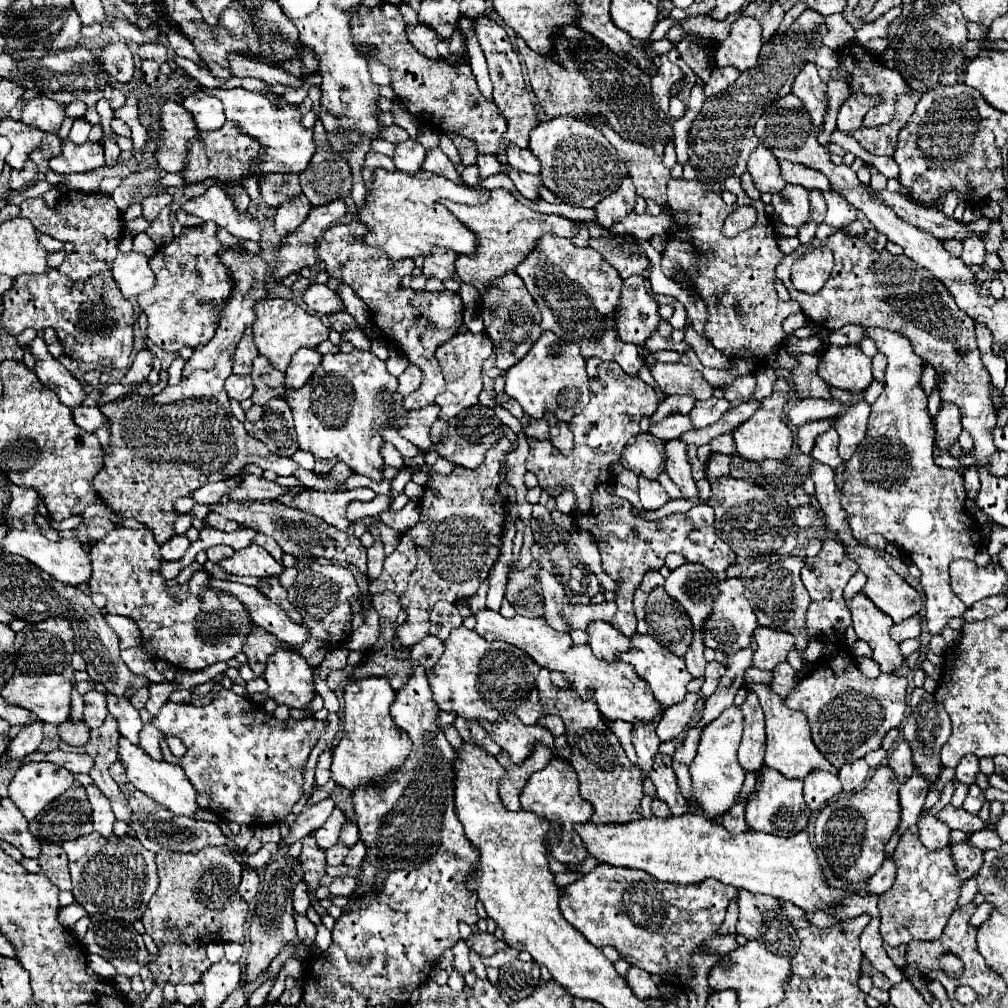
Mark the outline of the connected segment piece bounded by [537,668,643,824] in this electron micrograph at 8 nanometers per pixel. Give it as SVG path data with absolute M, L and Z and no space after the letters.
M541 668L537 676L537 690L543 702L543 716L557 714L565 722L565 736L571 744L573 756L571 766L579 776L579 794L593 804L593 824L627 824L641 818L641 798L643 798L643 778L635 764L629 762L619 738L605 726L597 704L577 698L575 690L557 688L551 682L551 670Z

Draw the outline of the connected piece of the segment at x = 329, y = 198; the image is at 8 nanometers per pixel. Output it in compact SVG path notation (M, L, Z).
M315 122L315 144L317 152L309 166L299 174L303 194L313 206L323 206L351 194L351 170L349 164L331 148L327 132L321 122Z

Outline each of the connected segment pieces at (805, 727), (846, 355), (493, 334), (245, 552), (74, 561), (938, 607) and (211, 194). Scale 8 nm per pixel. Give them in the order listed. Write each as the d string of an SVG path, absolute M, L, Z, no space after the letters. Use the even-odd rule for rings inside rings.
M751 684L747 688L751 688L759 696L759 704L761 704L761 708L765 712L765 733L767 739L765 766L775 768L783 776L797 778L797 780L805 780L805 776L811 774L813 770L829 770L831 774L839 774L839 770L833 764L829 764L827 758L823 758L823 754L813 744L811 732L809 732L809 722L807 722L807 716L803 712L785 708L783 698L779 694L775 694L775 692L771 692L767 684Z
M859 344L827 346L821 354L817 374L821 374L827 384L847 390L865 390L873 382L871 358L861 352Z
M513 272L505 274L503 278L497 278L487 288L487 294L483 294L481 302L479 302L479 314L485 322L485 332L489 334L493 344L497 346L495 366L499 366L501 370L507 370L513 364L517 364L525 356L525 352L529 352L531 346L543 334L543 330L539 326L541 324L541 312L537 308L535 300L527 294L525 282Z
M247 546L243 550L237 550L231 558L225 558L219 562L221 568L225 568L229 574L237 576L257 576L257 578L271 578L279 576L285 568L281 562L277 562L267 550L261 546Z
M9 520L9 524L11 524L11 530L3 540L3 552L19 554L19 556L27 558L29 562L33 562L35 566L39 566L41 570L45 570L47 574L51 574L59 582L65 582L71 586L81 586L81 584L89 582L91 558L79 540L61 538L57 542L51 542L41 534L37 524L25 524L25 522L17 522L17 520Z
M873 330L869 334L875 338L881 354L887 356L887 372L885 372L885 388L881 396L871 406L869 426L865 440L857 446L853 458L845 464L845 482L843 482L843 498L841 504L847 512L849 526L853 536L863 542L869 534L883 534L887 542L901 546L901 550L909 556L909 560L923 572L921 586L925 592L925 620L931 634L939 634L947 620L953 616L963 616L967 606L953 594L949 584L949 564L957 558L973 560L983 534L979 522L963 508L967 492L963 488L963 478L947 468L939 468L933 462L933 426L927 410L927 396L921 388L923 362L913 354L909 340L897 332L889 330Z
M211 186L203 196L191 198L183 204L183 210L199 216L201 220L213 220L235 238L241 240L261 240L261 224L251 212L239 212L233 200L219 188Z

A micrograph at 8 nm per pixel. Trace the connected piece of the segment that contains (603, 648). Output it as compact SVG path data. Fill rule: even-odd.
M607 622L589 624L587 634L589 634L589 646L593 648L593 654L597 654L597 658L603 658L607 662L615 662L619 652L629 650L629 638L623 636Z

